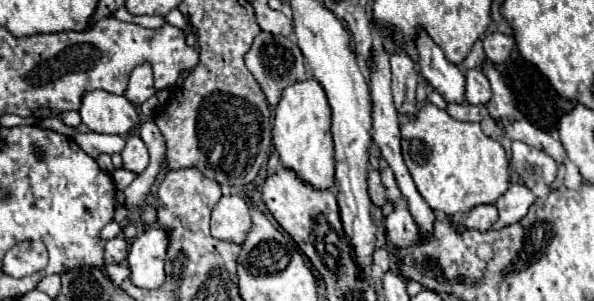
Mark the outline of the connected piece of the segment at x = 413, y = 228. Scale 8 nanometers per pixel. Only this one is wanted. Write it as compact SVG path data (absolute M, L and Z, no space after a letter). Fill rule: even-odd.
M383 158L379 160L379 172L387 188L387 200L393 204L393 212L385 218L387 238L395 246L411 246L417 240L417 224L411 218L407 200L401 196L395 176L391 174L391 168L387 166L387 162L383 162Z

